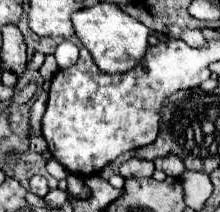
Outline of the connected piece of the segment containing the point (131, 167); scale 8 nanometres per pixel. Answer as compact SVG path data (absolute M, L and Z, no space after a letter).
M130 158L118 170L120 170L120 176L124 178L148 178L154 172L154 164L150 160Z

